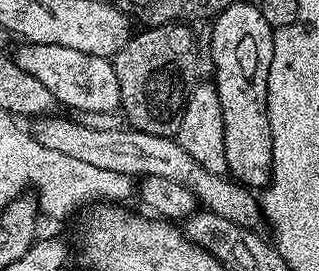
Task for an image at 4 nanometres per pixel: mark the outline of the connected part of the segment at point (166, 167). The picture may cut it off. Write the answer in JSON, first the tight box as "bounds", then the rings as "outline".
{"bounds":[29,115,265,230],"outline":[[[60,115],[40,116],[36,118],[30,126],[29,132],[44,148],[54,149],[57,153],[63,153],[64,156],[78,158],[87,165],[98,166],[99,169],[108,169],[111,172],[123,173],[130,177],[159,176],[171,179],[181,185],[185,185],[189,191],[194,193],[198,202],[208,211],[217,216],[226,217],[229,221],[237,225],[243,225],[244,228],[258,230],[260,223],[264,222],[265,213],[261,204],[253,197],[254,192],[249,190],[236,180],[228,176],[207,172],[203,165],[196,161],[195,157],[187,153],[176,138],[166,135],[145,134],[136,128],[123,127],[123,129],[101,129],[99,127],[89,127],[83,123],[59,117]]]}

